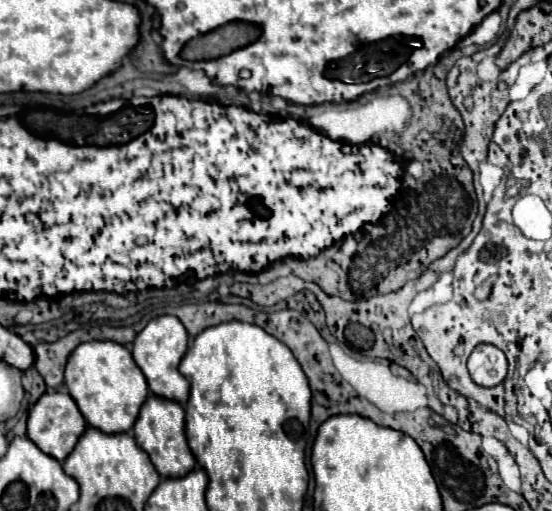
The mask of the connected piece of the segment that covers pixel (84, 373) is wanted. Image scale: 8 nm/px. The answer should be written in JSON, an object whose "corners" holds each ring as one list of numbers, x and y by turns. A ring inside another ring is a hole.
{"corners":[[89,340,79,344,67,360,65,384,89,426,103,432,127,432,137,420,143,400,149,396,147,380,131,352,113,340]]}

